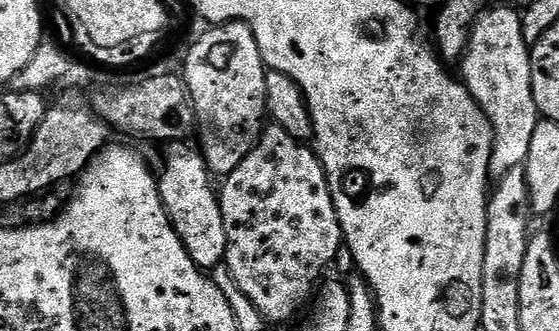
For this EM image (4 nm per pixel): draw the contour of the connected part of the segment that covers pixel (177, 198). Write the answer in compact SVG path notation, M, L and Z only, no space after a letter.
M171 142L157 148L160 150L148 162L157 175L160 197L172 220L174 231L178 231L190 259L194 259L198 268L211 271L216 265L224 263L226 223L222 223L219 196L208 179L210 171L204 157L188 147L183 142Z

